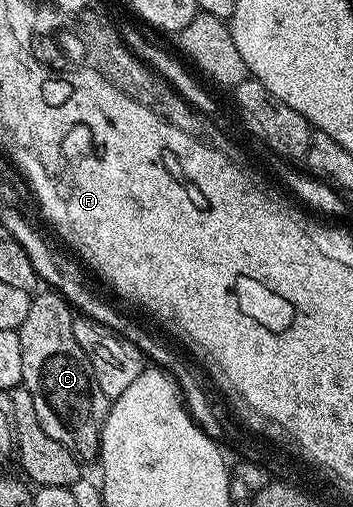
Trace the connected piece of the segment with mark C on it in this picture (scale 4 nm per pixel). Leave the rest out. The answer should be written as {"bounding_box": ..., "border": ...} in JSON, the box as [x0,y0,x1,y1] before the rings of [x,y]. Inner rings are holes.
{"bounding_box":[18,295,110,463],"border":[[[58,295],[32,297],[30,311],[26,311],[26,319],[18,330],[22,343],[22,385],[30,391],[30,399],[34,399],[42,431],[87,463],[99,458],[100,436],[110,399],[98,387],[90,359],[86,359],[86,351],[74,339],[73,316],[73,306]]]}

